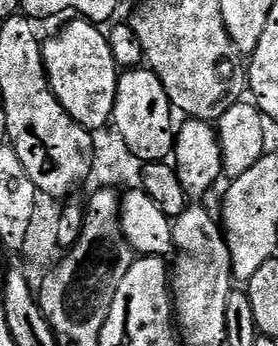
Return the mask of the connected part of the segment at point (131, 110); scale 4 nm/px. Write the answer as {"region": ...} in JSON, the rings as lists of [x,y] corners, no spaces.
{"region":[[[130,68],[119,73],[112,126],[121,134],[131,154],[142,164],[165,162],[173,155],[176,137],[176,121],[173,117],[175,115],[168,100],[168,92],[164,92],[164,84],[160,84],[153,70]]]}

